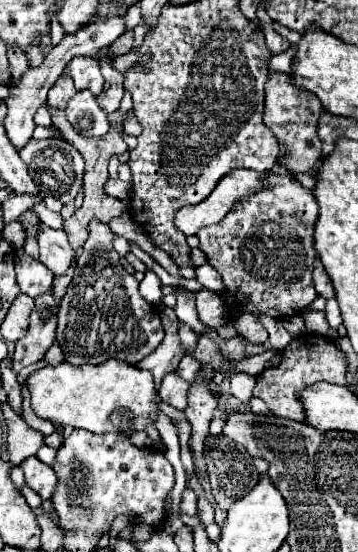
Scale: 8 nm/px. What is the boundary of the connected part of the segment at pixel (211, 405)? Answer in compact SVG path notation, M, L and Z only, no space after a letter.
M199 373L199 381L191 385L189 389L189 407L185 409L185 415L193 427L193 435L191 435L191 447L197 459L197 465L201 469L205 469L205 461L203 461L203 441L209 433L209 423L213 419L213 413L217 409L217 399L209 387L209 381Z

